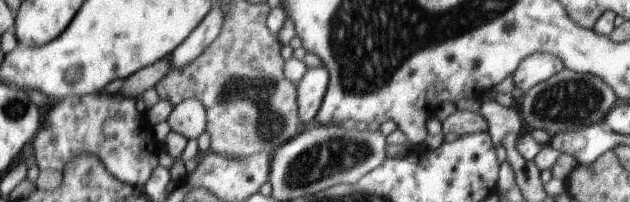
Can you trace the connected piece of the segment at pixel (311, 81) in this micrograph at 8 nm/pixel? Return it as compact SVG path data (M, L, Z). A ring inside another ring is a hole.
M318 66L306 68L301 79L297 81L297 97L299 98L300 118L307 125L314 123L316 113L323 103L324 93L328 89L328 70Z

